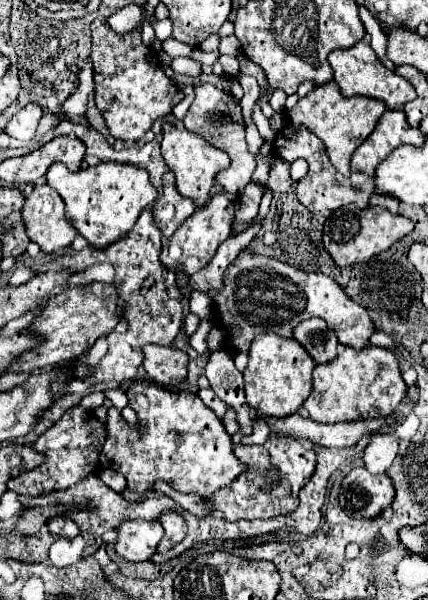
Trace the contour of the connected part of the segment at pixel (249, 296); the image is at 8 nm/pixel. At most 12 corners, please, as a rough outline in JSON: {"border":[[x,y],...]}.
{"border":[[248,249],[214,291],[226,347],[322,317],[366,347],[376,327],[334,279]]}

